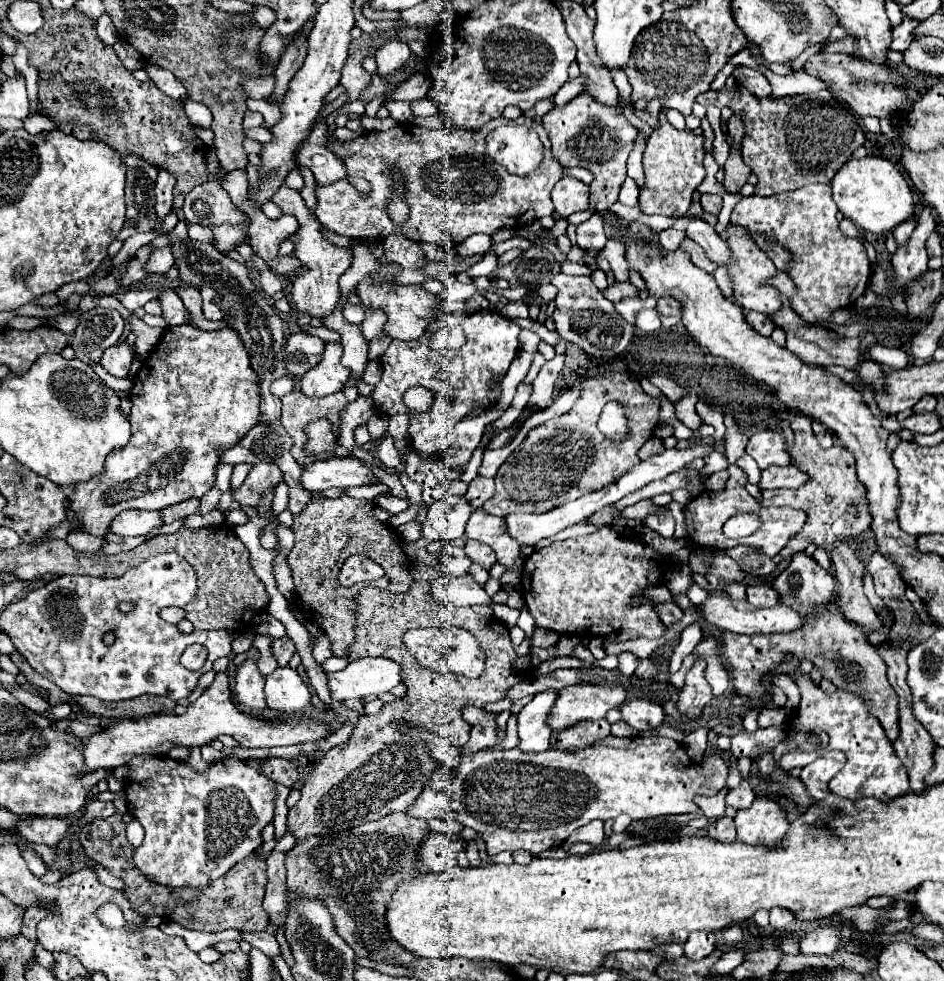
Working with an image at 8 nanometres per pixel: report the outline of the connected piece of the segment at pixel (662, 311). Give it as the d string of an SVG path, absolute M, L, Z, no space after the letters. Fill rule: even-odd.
M657 299L657 305L655 305L655 311L659 315L675 315L679 317L679 305L675 305L675 301L663 301L663 299Z

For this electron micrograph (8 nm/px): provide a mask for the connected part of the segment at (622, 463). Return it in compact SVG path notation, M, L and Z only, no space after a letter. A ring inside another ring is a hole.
M599 373L585 379L575 407L565 415L531 429L511 457L499 467L495 475L495 495L485 501L483 509L497 517L507 517L509 513L547 513L567 501L609 485L615 477L639 463L637 451L653 437L659 423L659 409L659 399L645 395L639 379L631 373ZM609 401L625 405L629 435L627 441L623 439L619 445L597 429L597 419L603 405Z

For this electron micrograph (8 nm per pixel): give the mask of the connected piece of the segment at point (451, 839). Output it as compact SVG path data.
M429 833L425 839L419 861L425 871L443 873L457 865L457 853L465 851L467 841L461 835L445 835L445 833Z

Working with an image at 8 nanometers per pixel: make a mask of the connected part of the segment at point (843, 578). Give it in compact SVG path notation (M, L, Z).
M847 541L841 547L837 547L831 555L839 583L837 605L843 609L849 621L855 621L861 627L875 631L881 629L883 623L879 621L877 613L873 611L873 607L869 605L863 593L865 567L859 559L859 553L861 553L859 545L855 541Z

